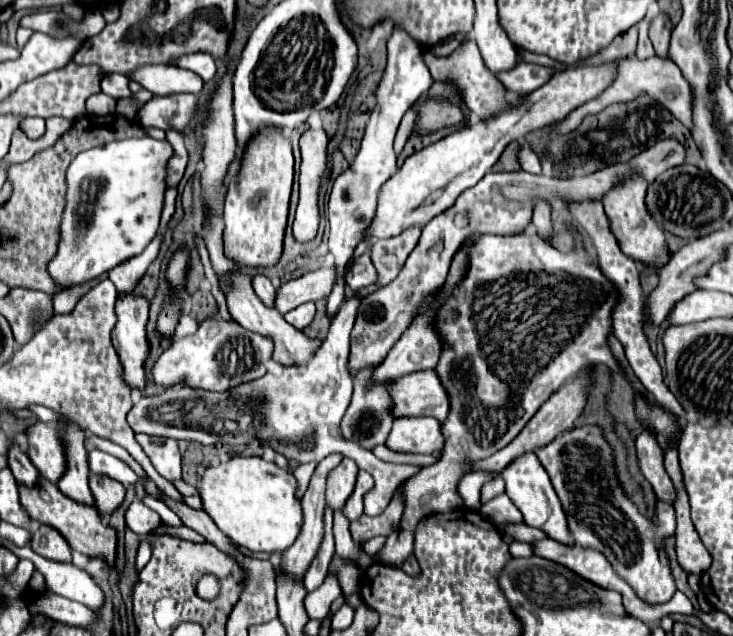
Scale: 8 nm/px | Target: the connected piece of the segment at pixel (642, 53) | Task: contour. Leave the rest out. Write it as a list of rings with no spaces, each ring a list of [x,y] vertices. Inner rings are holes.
[[[651,15],[645,17],[637,27],[639,27],[639,41],[637,41],[637,53],[635,57],[637,59],[649,59],[655,55],[655,49],[649,41],[649,35],[647,35],[647,29],[649,29],[649,21],[651,21]]]

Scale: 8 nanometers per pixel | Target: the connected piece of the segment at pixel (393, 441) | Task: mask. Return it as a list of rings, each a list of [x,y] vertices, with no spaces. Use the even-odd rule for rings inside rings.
[[[433,417],[395,419],[385,445],[397,453],[429,455],[433,451],[439,451],[443,449],[443,435],[439,433],[439,421],[435,421]]]

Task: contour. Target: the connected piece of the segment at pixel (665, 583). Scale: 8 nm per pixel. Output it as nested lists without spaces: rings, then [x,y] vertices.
[[[585,425],[581,429],[567,431],[535,455],[551,477],[557,497],[567,513],[575,543],[603,553],[615,573],[631,585],[641,601],[649,605],[667,603],[675,593],[675,581],[669,569],[663,539],[675,533],[673,507],[665,507],[665,515],[661,515],[661,523],[657,525],[637,511],[617,483],[613,471],[613,451],[605,443],[599,427]]]

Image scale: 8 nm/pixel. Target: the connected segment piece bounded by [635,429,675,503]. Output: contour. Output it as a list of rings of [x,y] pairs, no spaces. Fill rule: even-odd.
[[[643,429],[635,441],[637,451],[637,463],[641,475],[653,485],[653,491],[657,493],[657,499],[673,503],[675,499],[675,487],[663,467],[663,451],[659,449],[655,435],[649,429]]]

